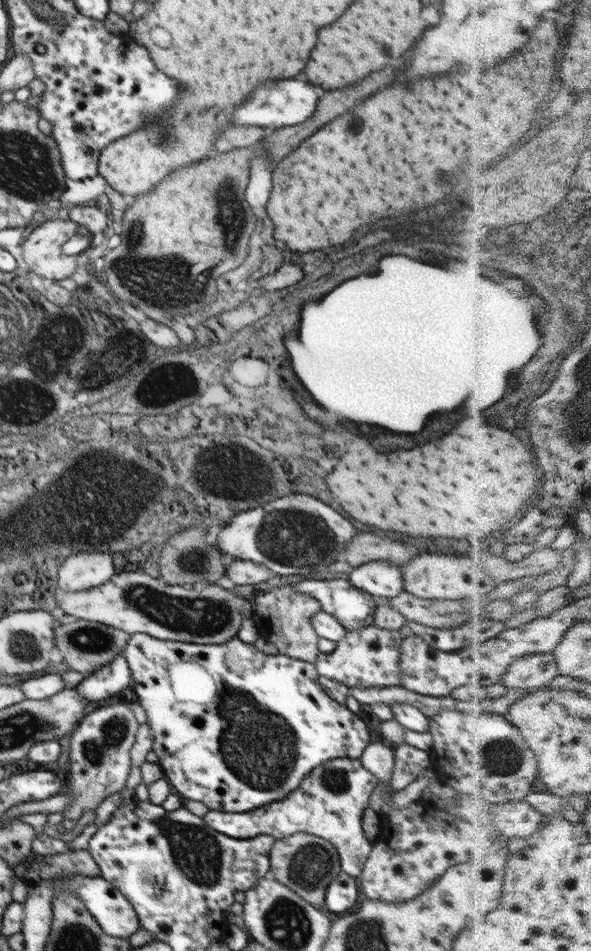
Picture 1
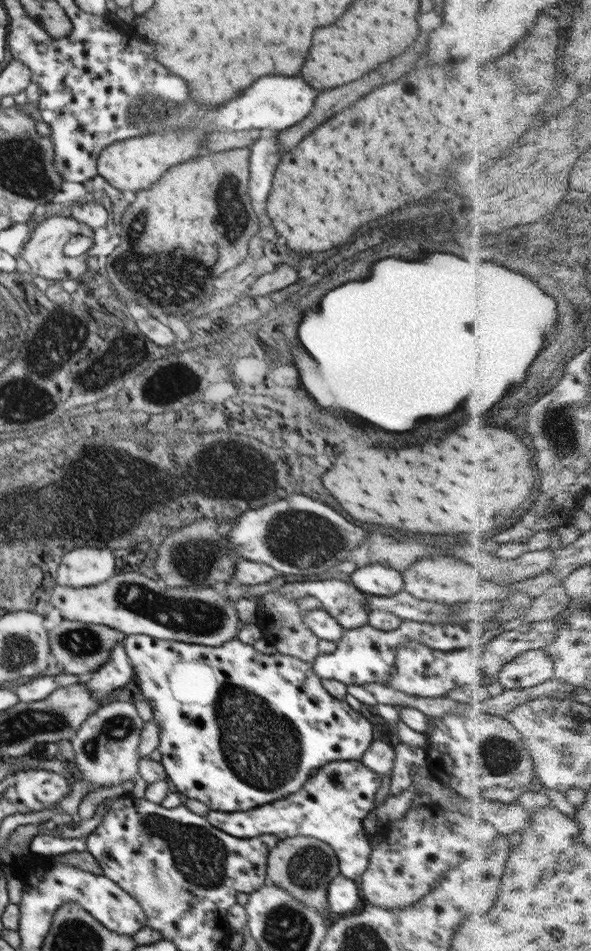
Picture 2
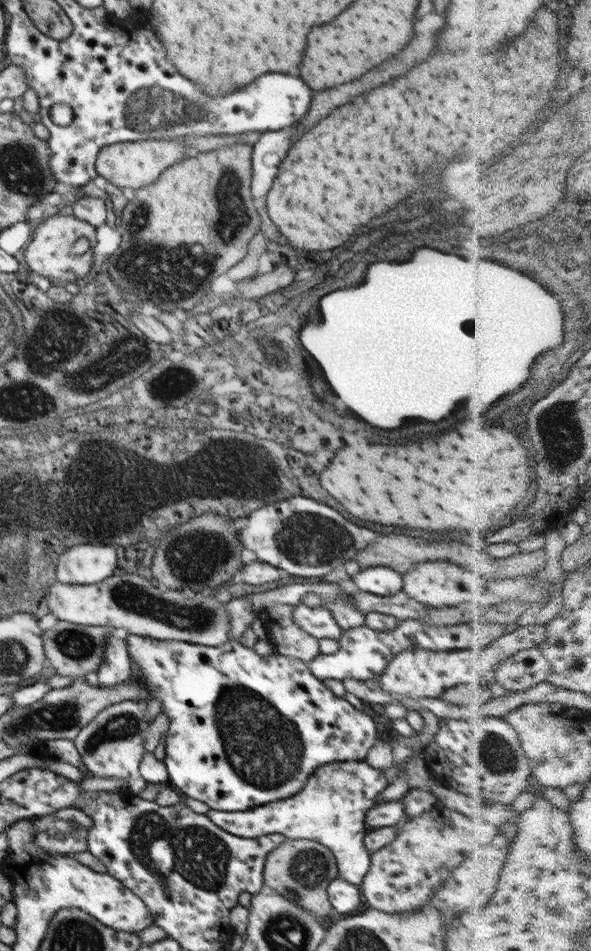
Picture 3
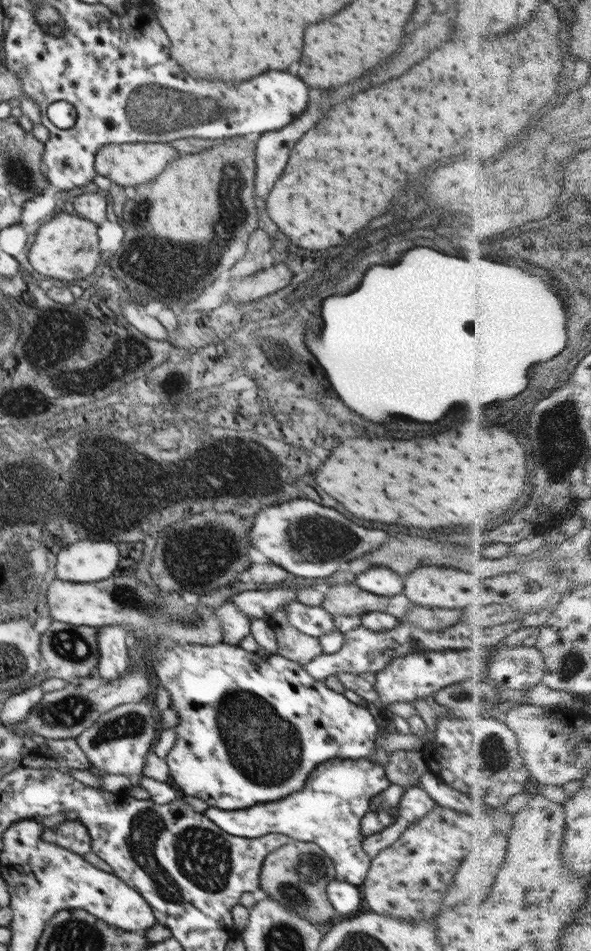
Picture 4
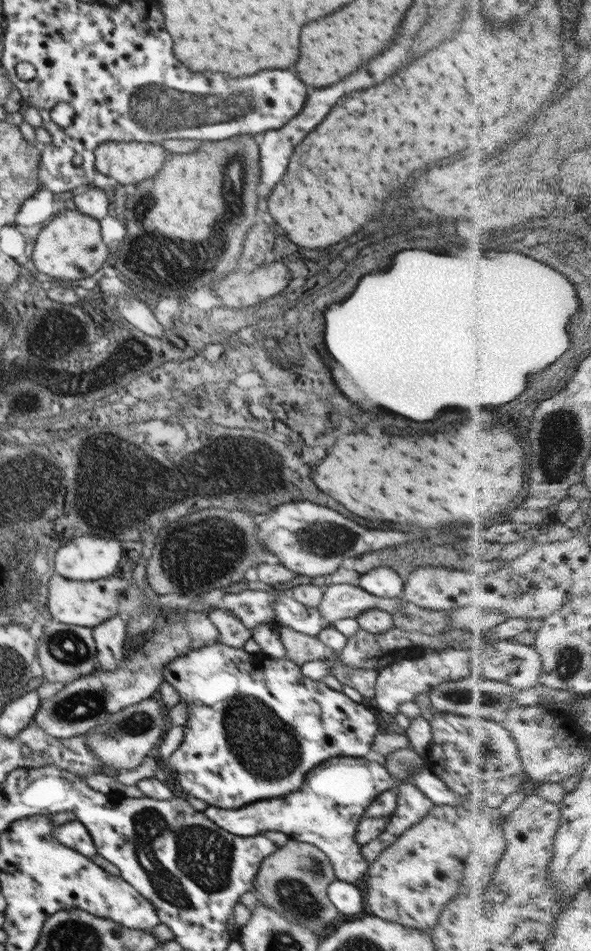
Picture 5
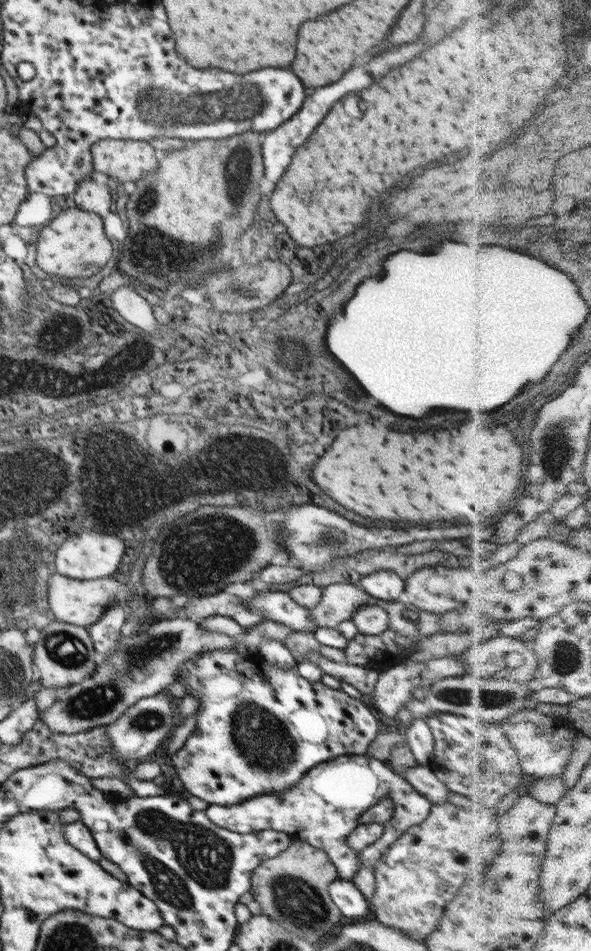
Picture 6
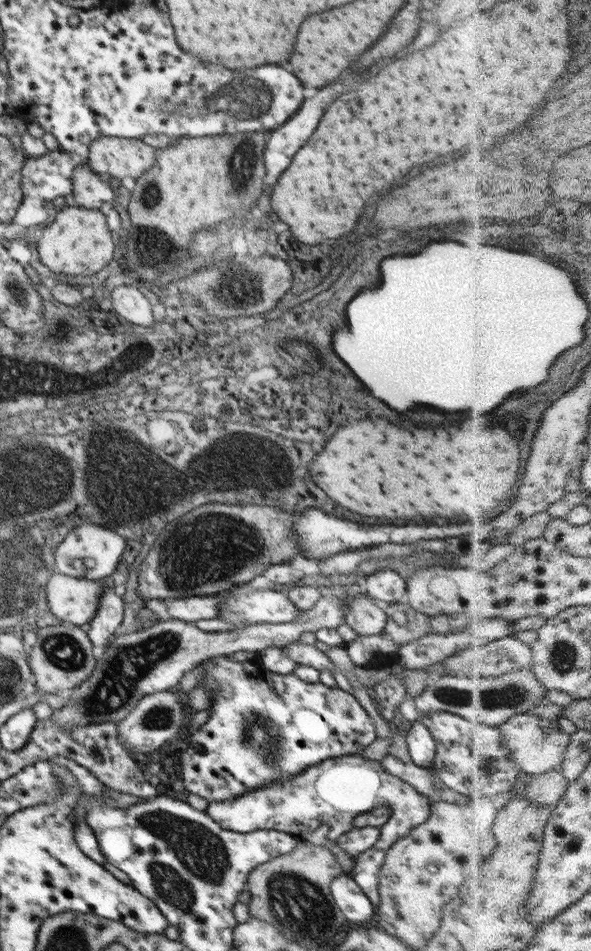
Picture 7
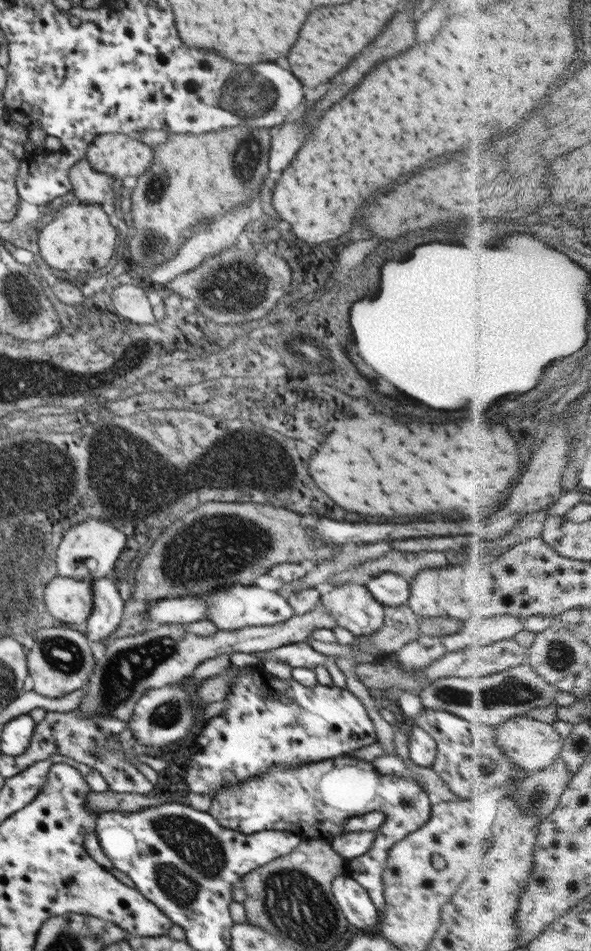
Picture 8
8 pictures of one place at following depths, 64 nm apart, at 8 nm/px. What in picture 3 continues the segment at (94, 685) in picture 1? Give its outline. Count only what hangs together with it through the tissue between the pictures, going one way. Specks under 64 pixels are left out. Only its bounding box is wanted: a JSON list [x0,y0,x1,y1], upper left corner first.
[98,631,132,688]

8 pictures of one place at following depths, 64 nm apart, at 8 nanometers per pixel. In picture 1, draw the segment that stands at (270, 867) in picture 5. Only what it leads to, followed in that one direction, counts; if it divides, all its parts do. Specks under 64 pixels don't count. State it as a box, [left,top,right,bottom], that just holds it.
[269,833,341,909]

